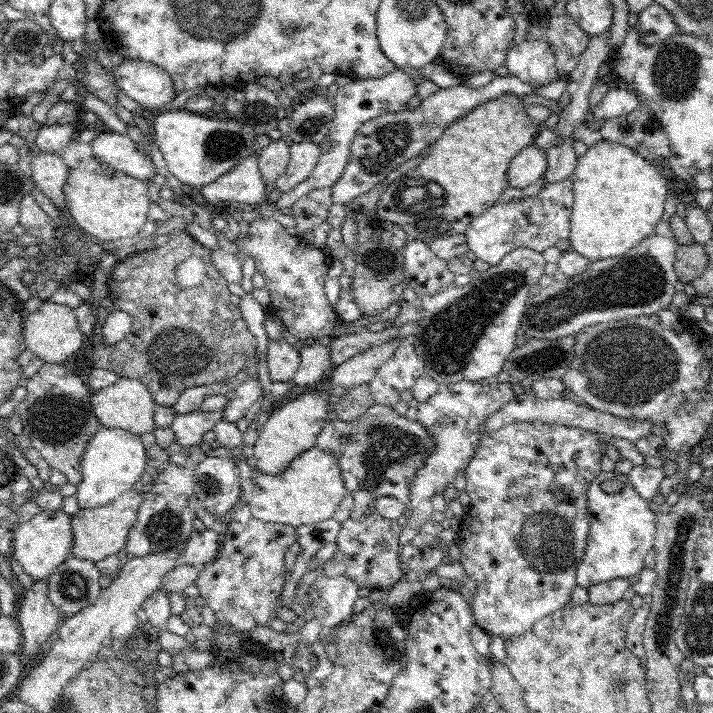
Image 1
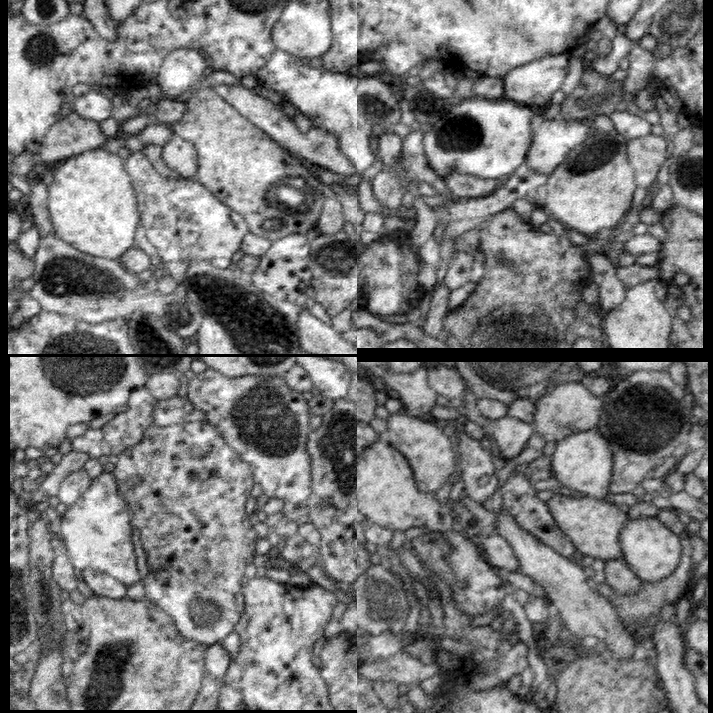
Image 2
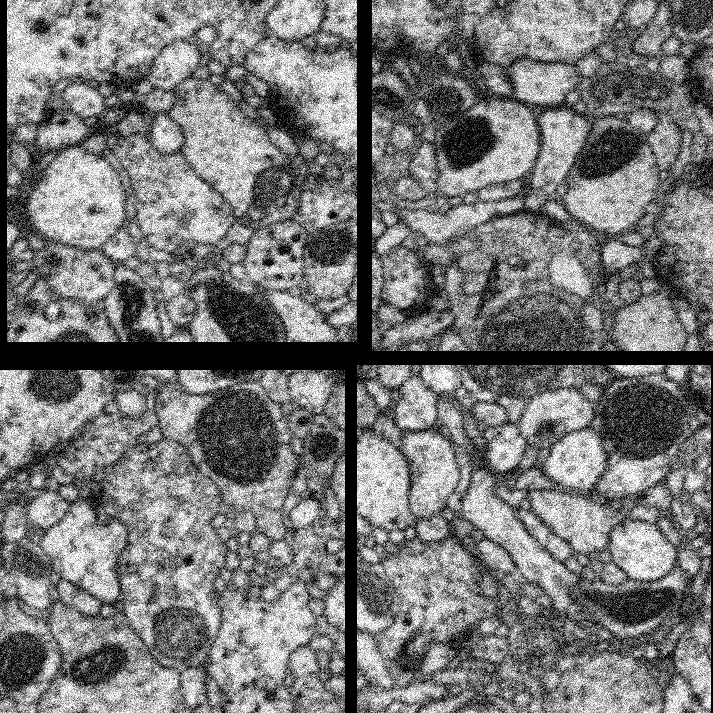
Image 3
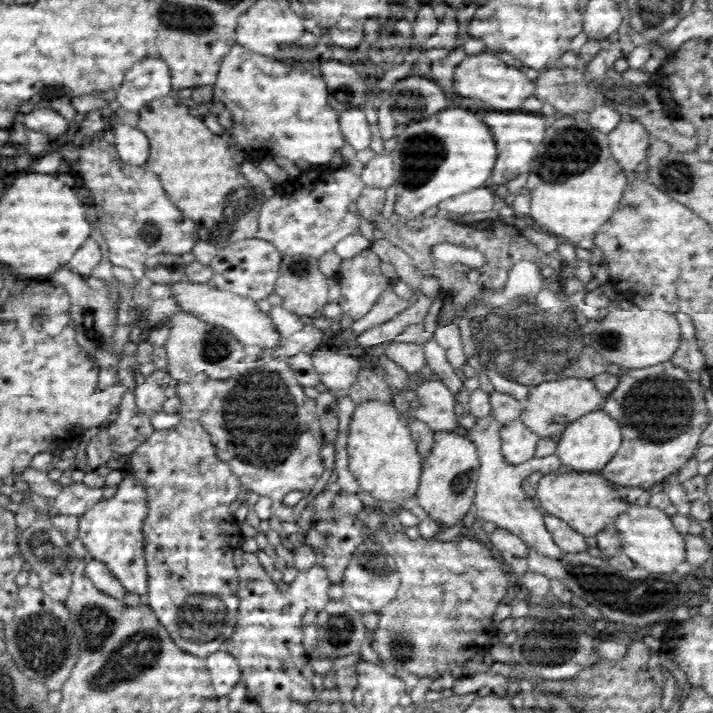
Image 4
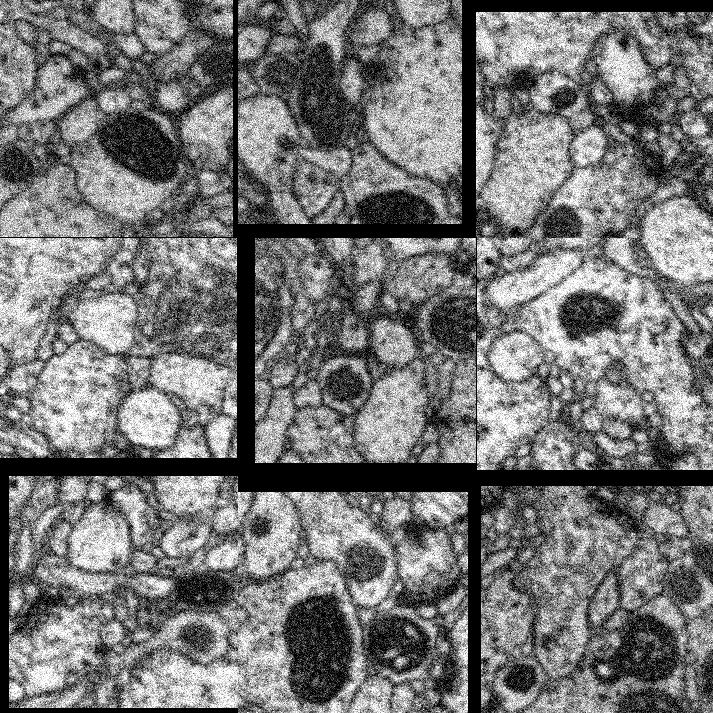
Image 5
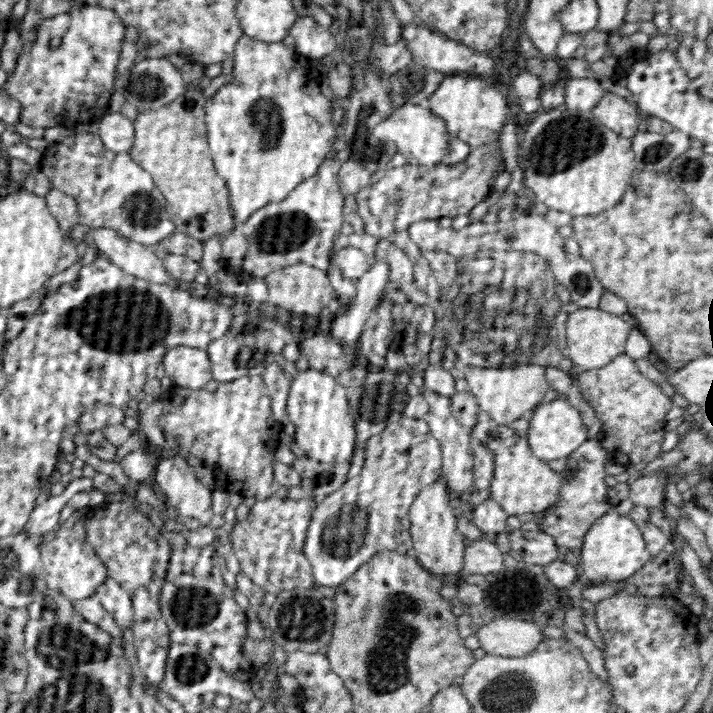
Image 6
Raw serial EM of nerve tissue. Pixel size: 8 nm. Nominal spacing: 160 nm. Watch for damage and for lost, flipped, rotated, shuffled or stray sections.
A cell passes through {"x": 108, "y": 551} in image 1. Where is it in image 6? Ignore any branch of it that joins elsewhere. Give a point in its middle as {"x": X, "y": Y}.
{"x": 522, "y": 483}

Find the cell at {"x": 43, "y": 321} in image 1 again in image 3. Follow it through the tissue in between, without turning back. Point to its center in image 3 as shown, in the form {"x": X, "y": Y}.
{"x": 649, "y": 332}

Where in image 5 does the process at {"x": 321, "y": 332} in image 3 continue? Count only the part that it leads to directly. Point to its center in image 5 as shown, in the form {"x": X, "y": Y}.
{"x": 514, "y": 289}

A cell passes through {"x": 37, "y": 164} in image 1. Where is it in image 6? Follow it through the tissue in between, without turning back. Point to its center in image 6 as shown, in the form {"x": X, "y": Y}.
{"x": 623, "y": 118}

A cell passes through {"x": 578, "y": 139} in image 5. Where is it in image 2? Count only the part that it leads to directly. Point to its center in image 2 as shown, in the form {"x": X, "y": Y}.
{"x": 180, "y": 155}

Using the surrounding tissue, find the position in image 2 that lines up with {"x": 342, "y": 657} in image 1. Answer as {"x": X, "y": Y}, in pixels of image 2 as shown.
{"x": 365, "y": 662}

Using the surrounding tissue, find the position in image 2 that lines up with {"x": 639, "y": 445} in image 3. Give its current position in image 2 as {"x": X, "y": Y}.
{"x": 636, "y": 442}

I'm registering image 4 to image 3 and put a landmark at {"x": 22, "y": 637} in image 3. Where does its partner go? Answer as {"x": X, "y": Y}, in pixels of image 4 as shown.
{"x": 51, "y": 622}

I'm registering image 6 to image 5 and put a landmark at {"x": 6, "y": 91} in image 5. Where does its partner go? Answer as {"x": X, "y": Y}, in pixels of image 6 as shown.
{"x": 701, "y": 92}

